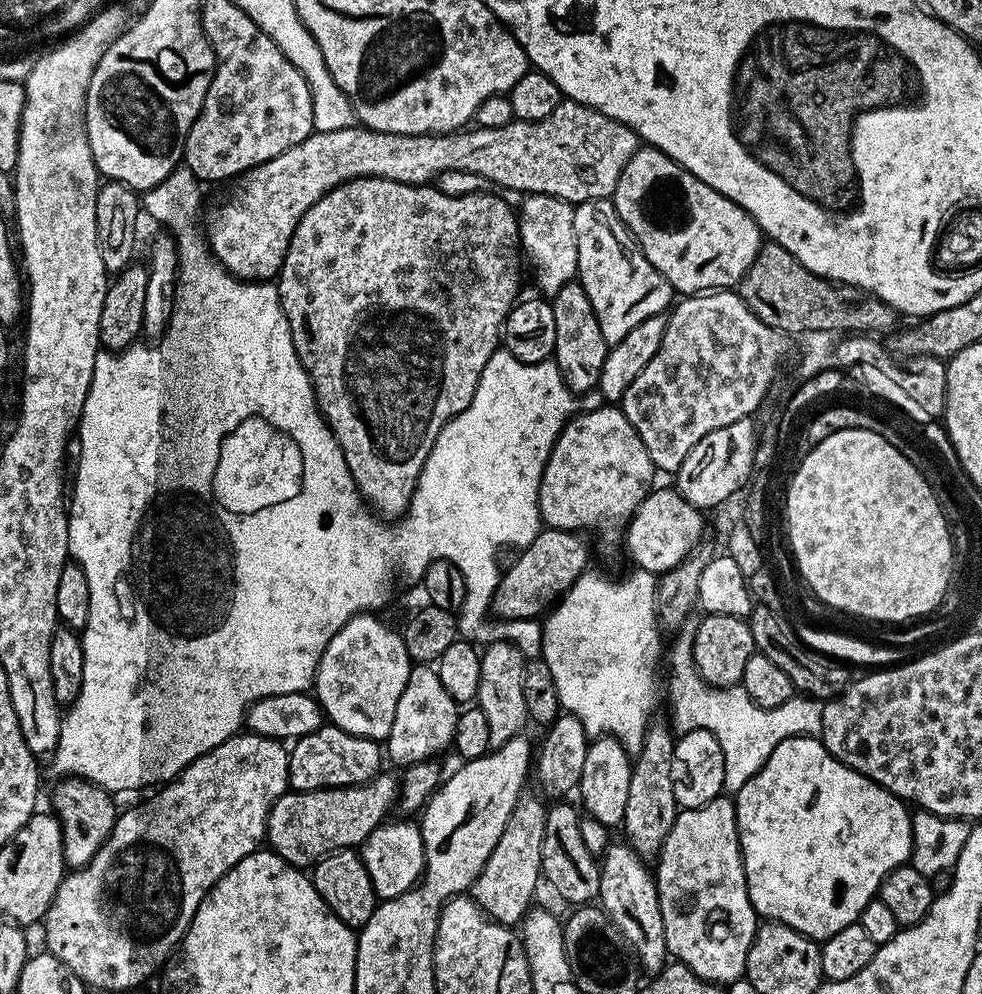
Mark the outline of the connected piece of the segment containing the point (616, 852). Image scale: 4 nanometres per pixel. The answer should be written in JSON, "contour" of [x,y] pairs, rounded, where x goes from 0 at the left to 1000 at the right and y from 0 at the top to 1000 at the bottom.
{"contour":[[[637,847],[620,848],[611,871],[610,912],[619,919],[625,932],[635,941],[635,947],[644,955],[653,975],[667,980],[676,975],[681,965],[678,952],[678,932],[674,932],[674,915],[668,894],[668,882],[663,872]]]}

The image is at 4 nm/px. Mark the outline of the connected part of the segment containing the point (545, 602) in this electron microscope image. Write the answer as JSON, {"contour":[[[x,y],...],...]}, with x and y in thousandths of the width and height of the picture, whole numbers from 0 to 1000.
{"contour":[[[555,530],[540,549],[529,552],[530,560],[512,572],[501,603],[500,619],[511,624],[553,621],[600,570],[599,547],[593,540],[571,531]]]}

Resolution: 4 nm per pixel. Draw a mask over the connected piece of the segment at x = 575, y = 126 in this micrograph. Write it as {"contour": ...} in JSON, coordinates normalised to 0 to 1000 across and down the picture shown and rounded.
{"contour":[[[577,99],[571,100],[568,111],[564,111],[564,115],[560,115],[551,121],[527,121],[522,120],[521,124],[511,127],[510,129],[490,129],[482,128],[482,133],[478,131],[465,131],[462,133],[453,133],[451,135],[437,135],[434,137],[414,137],[413,135],[397,135],[396,133],[383,133],[380,129],[372,129],[370,127],[359,127],[349,129],[348,131],[336,131],[335,133],[319,132],[317,137],[313,137],[308,143],[303,143],[303,147],[295,147],[295,151],[291,151],[287,155],[283,155],[283,159],[279,159],[275,163],[265,165],[262,169],[255,169],[247,174],[235,186],[236,194],[229,199],[228,205],[224,205],[220,209],[220,218],[212,225],[212,233],[210,229],[210,242],[217,258],[228,267],[231,274],[235,274],[237,278],[243,282],[254,284],[273,284],[278,280],[284,279],[285,269],[291,260],[291,252],[295,239],[299,235],[299,231],[303,227],[303,223],[308,219],[308,215],[312,215],[312,211],[316,211],[316,207],[320,207],[320,203],[324,203],[324,199],[328,199],[336,191],[340,191],[345,185],[351,185],[353,181],[360,179],[369,179],[370,177],[388,177],[389,179],[397,179],[405,183],[413,183],[414,185],[434,185],[439,186],[454,171],[470,171],[479,175],[487,175],[491,179],[497,181],[498,186],[509,189],[522,189],[529,195],[541,195],[543,193],[551,193],[552,195],[560,195],[567,197],[573,201],[578,201],[582,206],[589,206],[598,201],[618,201],[623,196],[623,192],[629,187],[629,181],[635,171],[637,165],[642,163],[645,155],[650,148],[650,138],[646,131],[642,131],[633,123],[629,123],[625,119],[621,119],[617,115],[613,115],[609,111],[605,111],[601,107],[591,105],[588,101]]]}

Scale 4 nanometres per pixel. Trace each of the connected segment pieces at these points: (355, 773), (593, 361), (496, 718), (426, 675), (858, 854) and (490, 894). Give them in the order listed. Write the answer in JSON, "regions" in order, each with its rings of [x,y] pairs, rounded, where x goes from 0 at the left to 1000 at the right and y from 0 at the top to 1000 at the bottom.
{"regions":[[[[331,730],[320,734],[320,738],[312,738],[308,743],[300,745],[296,749],[295,756],[293,758],[293,791],[296,796],[299,797],[315,797],[316,795],[324,795],[325,793],[355,793],[358,789],[372,789],[374,785],[378,785],[384,777],[388,776],[389,769],[387,769],[387,761],[389,765],[389,753],[386,747],[382,744],[374,744],[368,740],[362,740],[356,738],[352,734],[341,730]]],[[[590,284],[572,288],[572,292],[568,292],[568,296],[561,299],[560,305],[564,312],[564,329],[568,332],[564,361],[574,381],[574,387],[585,396],[606,395],[611,388],[613,368],[619,359],[621,347],[617,340],[613,340],[605,308],[601,308],[601,300],[597,300],[597,292]]],[[[514,644],[496,649],[489,656],[491,682],[485,704],[487,711],[495,718],[495,726],[499,729],[501,753],[509,753],[515,746],[519,746],[519,742],[531,739],[535,735],[534,728],[539,727],[536,701],[532,699],[532,678],[535,667],[532,654],[527,654],[527,650]]],[[[424,668],[418,674],[418,682],[413,682],[413,694],[409,694],[409,702],[405,702],[401,730],[397,730],[393,745],[394,764],[396,761],[406,771],[414,771],[447,762],[447,757],[460,753],[462,730],[467,721],[465,706],[458,702],[458,698],[454,698],[454,690],[450,690],[450,682],[446,682],[443,671]]],[[[830,740],[800,742],[800,746],[790,752],[788,759],[784,759],[784,763],[772,775],[772,779],[768,779],[764,787],[760,787],[760,791],[756,791],[753,797],[748,798],[747,804],[754,858],[758,864],[760,891],[766,913],[770,916],[771,923],[779,927],[791,926],[794,930],[804,932],[819,942],[825,943],[826,946],[832,948],[844,946],[846,942],[853,940],[853,936],[862,936],[862,932],[873,929],[878,915],[882,915],[886,906],[893,904],[898,887],[911,873],[922,872],[929,864],[929,817],[926,810],[909,797],[899,793],[897,789],[891,789],[877,777],[872,777],[866,771],[853,767]]],[[[535,795],[525,804],[523,815],[519,815],[519,823],[511,835],[511,843],[507,843],[503,855],[499,855],[495,871],[491,871],[479,894],[484,909],[508,930],[529,931],[538,921],[538,914],[543,912],[546,892],[552,889],[552,839],[556,839],[559,810],[553,800],[543,797]]]]}

